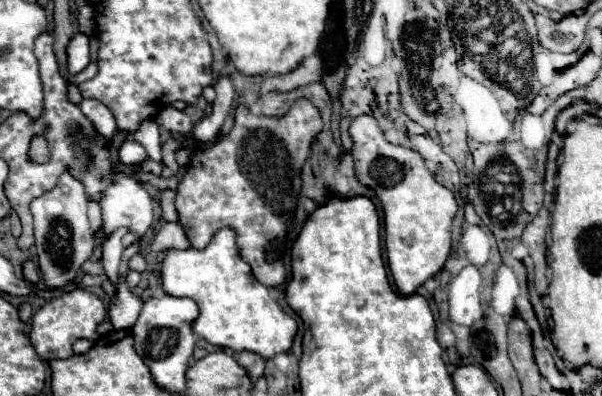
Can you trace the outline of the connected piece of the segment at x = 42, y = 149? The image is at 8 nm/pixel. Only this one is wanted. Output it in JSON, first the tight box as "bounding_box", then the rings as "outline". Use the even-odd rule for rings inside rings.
{"bounding_box":[29,135,49,163],"outline":[[[35,135],[31,139],[29,159],[33,159],[33,163],[47,163],[47,159],[49,159],[49,145],[47,145],[43,135]]]}

